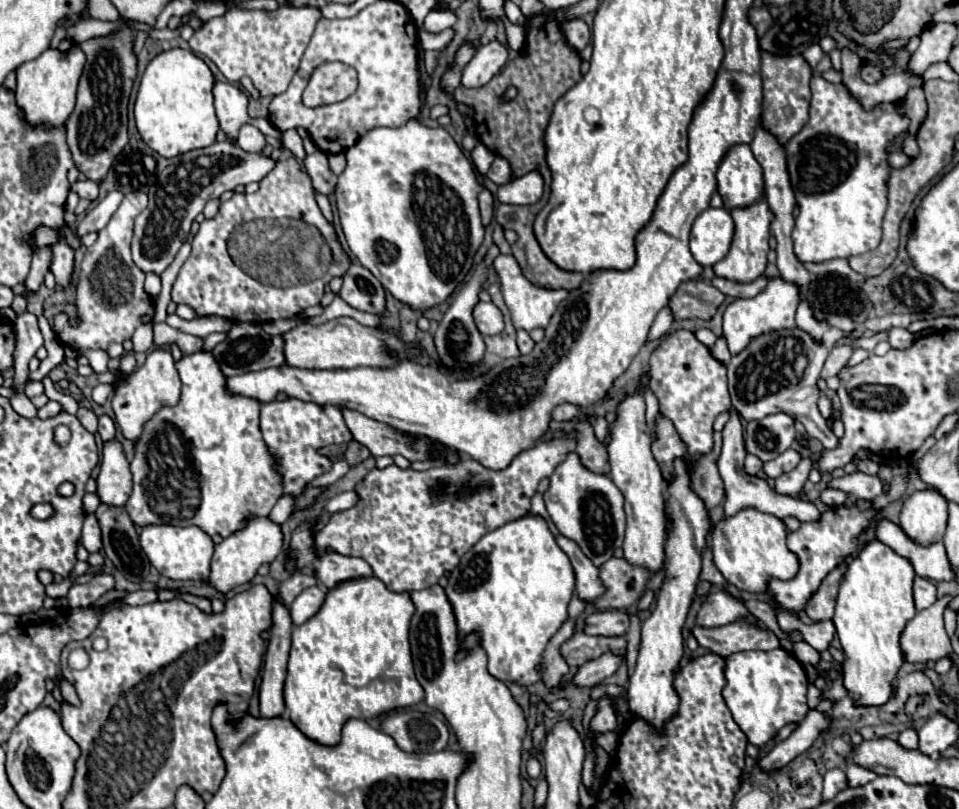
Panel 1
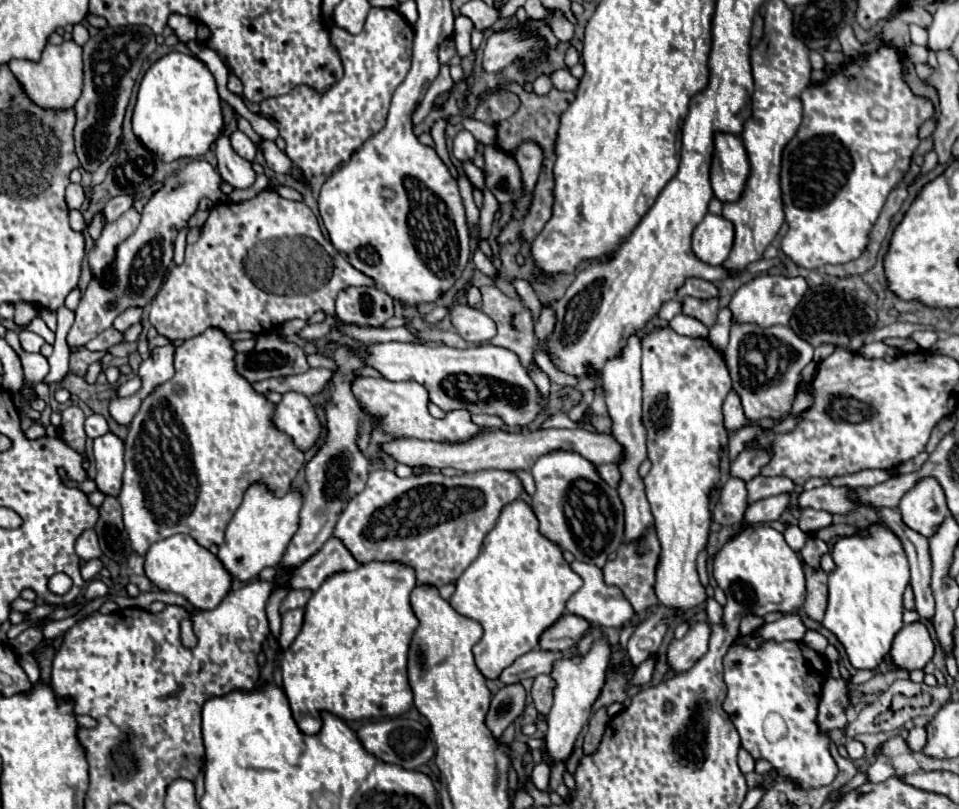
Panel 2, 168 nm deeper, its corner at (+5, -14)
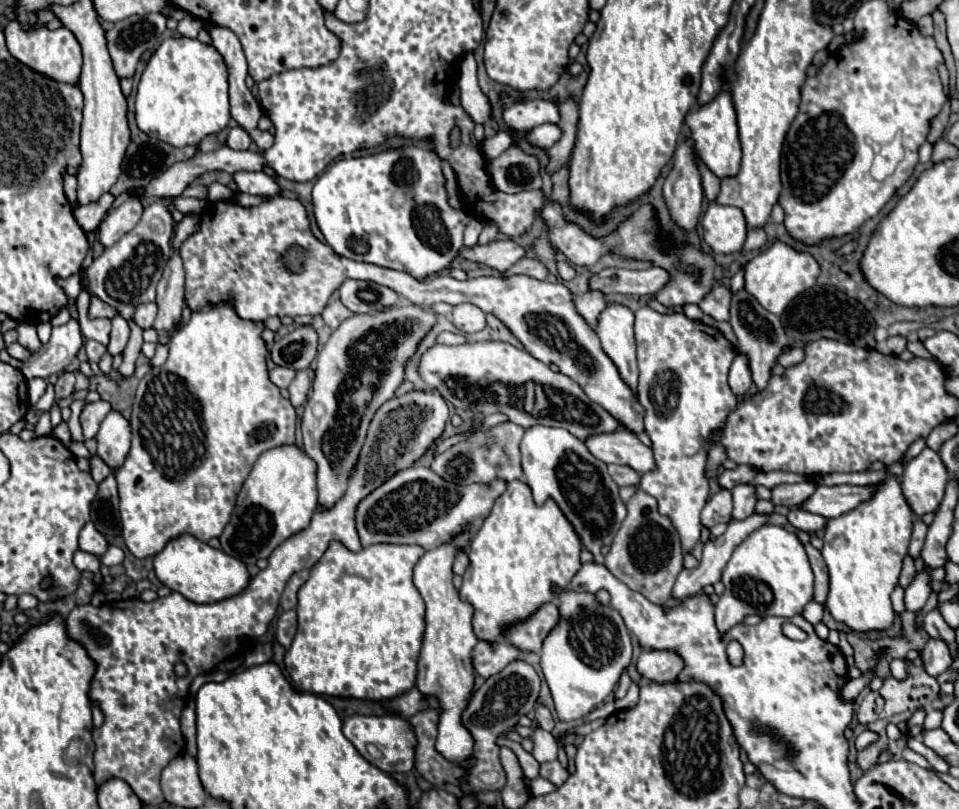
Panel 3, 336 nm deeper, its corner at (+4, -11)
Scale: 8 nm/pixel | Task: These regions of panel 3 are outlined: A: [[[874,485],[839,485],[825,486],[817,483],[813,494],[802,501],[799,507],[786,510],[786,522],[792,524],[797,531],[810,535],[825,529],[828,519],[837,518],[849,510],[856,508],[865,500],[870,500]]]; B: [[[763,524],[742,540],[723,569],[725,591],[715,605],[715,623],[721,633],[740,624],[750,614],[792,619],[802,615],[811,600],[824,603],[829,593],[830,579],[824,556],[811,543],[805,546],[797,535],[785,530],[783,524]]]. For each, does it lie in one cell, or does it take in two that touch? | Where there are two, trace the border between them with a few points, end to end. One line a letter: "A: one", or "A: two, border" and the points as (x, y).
A: two, border (798, 507), (822, 515), (827, 519)
B: two, border (804, 546), (813, 575), (814, 598)

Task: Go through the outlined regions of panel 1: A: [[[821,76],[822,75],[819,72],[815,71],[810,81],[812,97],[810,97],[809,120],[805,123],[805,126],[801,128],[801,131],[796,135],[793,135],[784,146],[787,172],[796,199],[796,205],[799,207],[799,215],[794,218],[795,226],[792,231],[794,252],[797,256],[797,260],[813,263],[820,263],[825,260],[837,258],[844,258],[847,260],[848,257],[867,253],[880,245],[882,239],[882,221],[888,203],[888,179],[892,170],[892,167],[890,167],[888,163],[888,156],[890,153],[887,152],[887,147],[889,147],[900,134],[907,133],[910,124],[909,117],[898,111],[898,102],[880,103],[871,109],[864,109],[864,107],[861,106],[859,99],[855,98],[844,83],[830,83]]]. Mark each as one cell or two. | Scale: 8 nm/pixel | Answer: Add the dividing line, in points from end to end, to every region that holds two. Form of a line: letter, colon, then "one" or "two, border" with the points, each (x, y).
A: one

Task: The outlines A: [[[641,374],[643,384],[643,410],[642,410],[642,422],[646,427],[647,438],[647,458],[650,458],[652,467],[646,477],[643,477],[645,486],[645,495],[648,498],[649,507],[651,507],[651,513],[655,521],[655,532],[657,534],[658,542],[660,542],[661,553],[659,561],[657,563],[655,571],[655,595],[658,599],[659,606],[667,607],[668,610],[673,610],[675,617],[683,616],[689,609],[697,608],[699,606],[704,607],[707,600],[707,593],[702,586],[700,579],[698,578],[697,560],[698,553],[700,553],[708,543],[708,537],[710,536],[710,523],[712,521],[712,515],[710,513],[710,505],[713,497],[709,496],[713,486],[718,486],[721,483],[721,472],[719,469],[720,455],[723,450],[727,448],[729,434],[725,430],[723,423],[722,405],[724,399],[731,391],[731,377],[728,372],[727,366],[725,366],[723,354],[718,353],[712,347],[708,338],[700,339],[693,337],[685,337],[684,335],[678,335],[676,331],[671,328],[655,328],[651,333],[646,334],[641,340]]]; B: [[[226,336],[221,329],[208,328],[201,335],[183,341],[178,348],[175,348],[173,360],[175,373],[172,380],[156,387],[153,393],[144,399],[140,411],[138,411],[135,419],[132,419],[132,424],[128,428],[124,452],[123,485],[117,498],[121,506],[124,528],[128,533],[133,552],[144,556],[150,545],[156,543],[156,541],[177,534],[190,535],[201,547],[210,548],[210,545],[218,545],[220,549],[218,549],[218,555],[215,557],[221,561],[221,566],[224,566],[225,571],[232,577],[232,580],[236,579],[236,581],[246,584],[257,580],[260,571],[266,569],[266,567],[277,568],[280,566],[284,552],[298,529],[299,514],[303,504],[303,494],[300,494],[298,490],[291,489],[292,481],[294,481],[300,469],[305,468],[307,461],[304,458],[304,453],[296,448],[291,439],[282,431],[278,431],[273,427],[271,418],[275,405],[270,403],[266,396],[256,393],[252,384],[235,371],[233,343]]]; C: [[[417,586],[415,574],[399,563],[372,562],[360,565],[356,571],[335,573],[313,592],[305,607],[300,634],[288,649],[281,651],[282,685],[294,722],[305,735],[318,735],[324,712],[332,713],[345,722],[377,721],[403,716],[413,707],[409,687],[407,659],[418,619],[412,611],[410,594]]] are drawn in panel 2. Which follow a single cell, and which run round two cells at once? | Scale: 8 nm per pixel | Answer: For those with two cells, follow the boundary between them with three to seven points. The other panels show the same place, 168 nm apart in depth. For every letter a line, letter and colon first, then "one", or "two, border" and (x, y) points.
A: one
B: two, border (291, 489), (278, 497), (262, 483), (255, 482), (243, 495), (219, 545)
C: one

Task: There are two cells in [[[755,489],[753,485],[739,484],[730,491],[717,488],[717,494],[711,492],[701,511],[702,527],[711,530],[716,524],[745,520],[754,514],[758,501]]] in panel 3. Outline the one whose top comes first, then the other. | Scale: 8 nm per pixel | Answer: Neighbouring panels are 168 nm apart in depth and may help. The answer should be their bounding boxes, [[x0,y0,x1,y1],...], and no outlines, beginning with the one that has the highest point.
[[730,484,758,521],[701,488,733,530]]

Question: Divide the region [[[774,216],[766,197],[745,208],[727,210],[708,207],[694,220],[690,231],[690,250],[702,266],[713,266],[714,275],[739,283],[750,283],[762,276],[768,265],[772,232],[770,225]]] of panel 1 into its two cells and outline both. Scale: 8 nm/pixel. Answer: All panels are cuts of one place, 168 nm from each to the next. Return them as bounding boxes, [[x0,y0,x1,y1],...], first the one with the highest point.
[[712,196,774,283],[690,207,734,266]]

